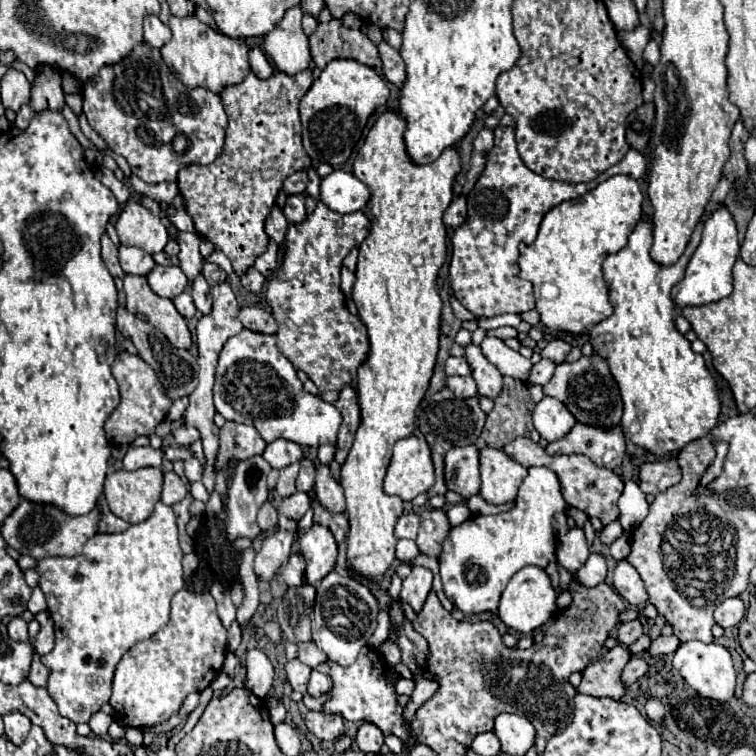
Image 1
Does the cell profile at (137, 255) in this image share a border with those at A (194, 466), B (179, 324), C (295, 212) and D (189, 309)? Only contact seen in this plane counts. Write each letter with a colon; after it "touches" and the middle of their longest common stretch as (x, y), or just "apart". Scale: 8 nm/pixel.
A: apart
B: touches (136, 274)
C: apart
D: apart

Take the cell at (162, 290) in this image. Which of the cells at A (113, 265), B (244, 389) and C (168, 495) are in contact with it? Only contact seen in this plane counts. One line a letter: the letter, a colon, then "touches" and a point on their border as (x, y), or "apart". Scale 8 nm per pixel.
A: apart
B: apart
C: apart

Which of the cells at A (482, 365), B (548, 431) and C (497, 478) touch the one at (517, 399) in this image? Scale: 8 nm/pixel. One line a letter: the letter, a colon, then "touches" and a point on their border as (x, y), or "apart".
A: touches (501, 388)
B: touches (532, 422)
C: touches (491, 446)

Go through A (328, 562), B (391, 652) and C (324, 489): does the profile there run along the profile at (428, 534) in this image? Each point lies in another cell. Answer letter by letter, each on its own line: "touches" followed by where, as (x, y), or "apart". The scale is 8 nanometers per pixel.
A: apart
B: apart
C: apart

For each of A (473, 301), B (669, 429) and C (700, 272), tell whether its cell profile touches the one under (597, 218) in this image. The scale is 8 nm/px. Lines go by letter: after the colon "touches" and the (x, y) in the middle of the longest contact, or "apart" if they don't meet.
A: touches (542, 219)
B: touches (604, 277)
C: apart

